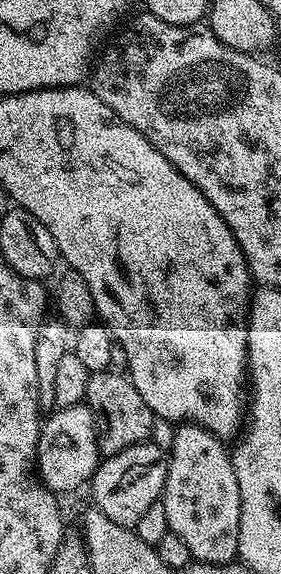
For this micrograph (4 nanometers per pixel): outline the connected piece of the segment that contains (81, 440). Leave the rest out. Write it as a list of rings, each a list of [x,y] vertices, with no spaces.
[[[85,403],[55,409],[48,417],[51,418],[42,422],[39,431],[39,449],[35,453],[37,477],[52,493],[64,495],[82,485],[84,488],[99,467],[101,454],[95,438],[95,420]]]

